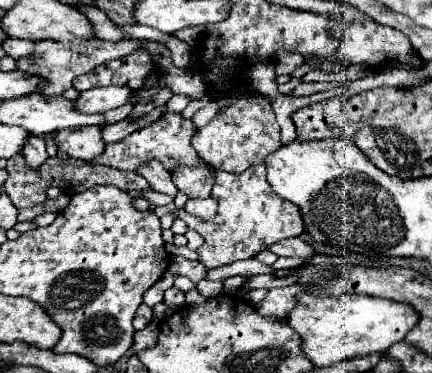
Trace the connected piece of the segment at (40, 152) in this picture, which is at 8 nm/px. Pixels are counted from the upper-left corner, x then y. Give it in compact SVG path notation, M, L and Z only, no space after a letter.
M31 135L31 137L33 137L33 141L27 141L27 149L23 149L22 154L27 167L37 171L43 165L43 161L47 161L49 155L43 137L35 137L35 135Z

